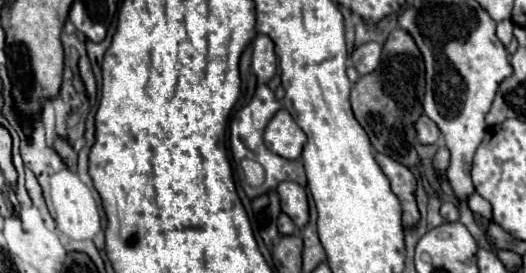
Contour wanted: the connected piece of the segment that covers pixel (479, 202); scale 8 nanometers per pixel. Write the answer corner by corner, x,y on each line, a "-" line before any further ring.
478,193
470,195
468,207
470,207
470,211
476,211
478,215
482,215
482,217
486,217
486,219
492,219
492,207
490,207
490,203
488,203
484,197
480,197

